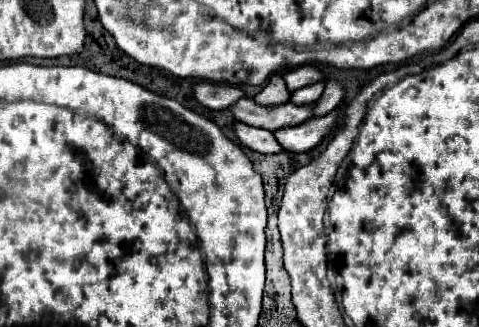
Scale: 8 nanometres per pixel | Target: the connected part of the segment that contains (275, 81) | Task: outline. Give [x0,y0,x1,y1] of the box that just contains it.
[254,74,290,106]

